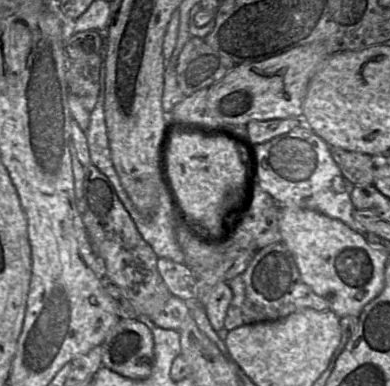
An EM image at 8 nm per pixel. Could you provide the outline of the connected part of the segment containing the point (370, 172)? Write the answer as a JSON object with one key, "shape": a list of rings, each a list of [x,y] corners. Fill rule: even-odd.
{"shape":[[[329,146],[332,158],[339,166],[342,176],[354,187],[374,184],[374,163],[372,156]]]}

